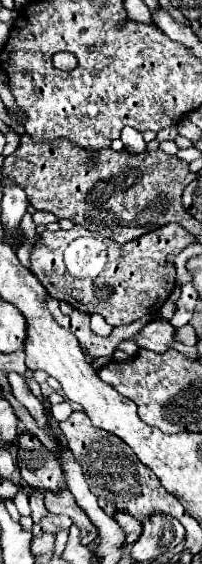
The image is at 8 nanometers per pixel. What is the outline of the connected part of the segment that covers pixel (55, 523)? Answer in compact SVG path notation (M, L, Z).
M47 514L39 524L33 526L33 534L35 534L35 536L39 536L39 534L43 534L43 532L55 534L55 532L59 532L59 530L63 530L63 528L71 528L71 524L73 524L73 522L71 522L67 516Z

